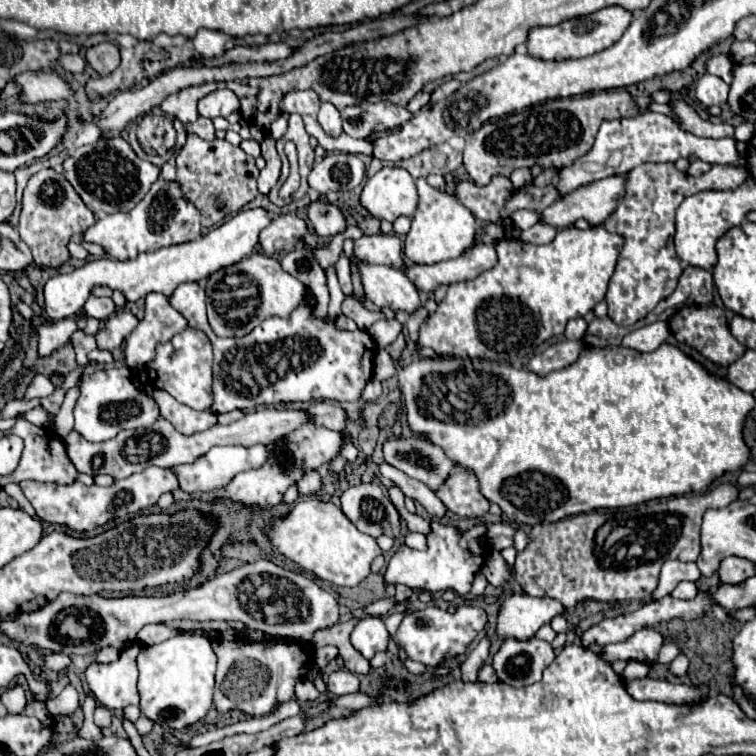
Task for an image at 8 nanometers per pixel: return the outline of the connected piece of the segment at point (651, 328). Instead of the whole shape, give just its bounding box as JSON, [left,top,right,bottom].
[622,322,670,352]

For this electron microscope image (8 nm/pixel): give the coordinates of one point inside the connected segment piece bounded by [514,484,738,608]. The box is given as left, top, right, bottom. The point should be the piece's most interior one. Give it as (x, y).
(615, 556)

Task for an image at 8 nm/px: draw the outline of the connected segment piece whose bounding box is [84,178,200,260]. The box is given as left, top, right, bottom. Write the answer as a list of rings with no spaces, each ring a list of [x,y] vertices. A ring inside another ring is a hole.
[[[158,178],[150,192],[132,208],[130,212],[116,212],[98,220],[92,228],[84,232],[86,242],[96,242],[104,246],[110,258],[124,260],[134,258],[140,252],[152,252],[164,246],[182,244],[196,240],[200,236],[200,212],[190,204],[180,190],[178,182],[166,182]]]

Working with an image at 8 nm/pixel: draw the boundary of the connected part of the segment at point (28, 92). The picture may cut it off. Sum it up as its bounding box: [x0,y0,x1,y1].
[12,72,74,104]

